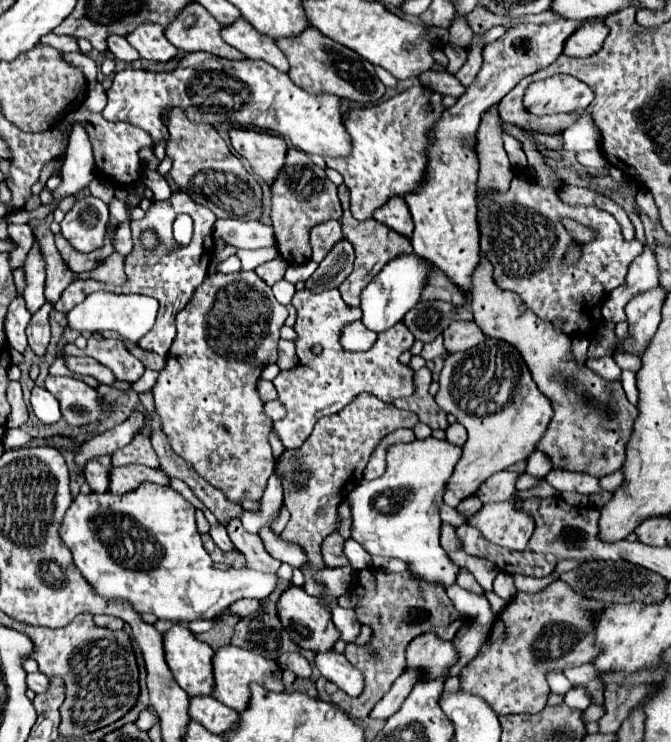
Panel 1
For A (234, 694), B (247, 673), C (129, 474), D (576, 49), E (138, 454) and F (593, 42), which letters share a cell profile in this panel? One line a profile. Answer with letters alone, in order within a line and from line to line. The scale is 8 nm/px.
A B
C
D F
E

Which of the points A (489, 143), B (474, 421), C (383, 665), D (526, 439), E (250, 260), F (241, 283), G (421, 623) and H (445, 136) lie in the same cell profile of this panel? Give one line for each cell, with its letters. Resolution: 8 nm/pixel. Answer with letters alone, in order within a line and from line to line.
A
B D
C G
E
F
H

